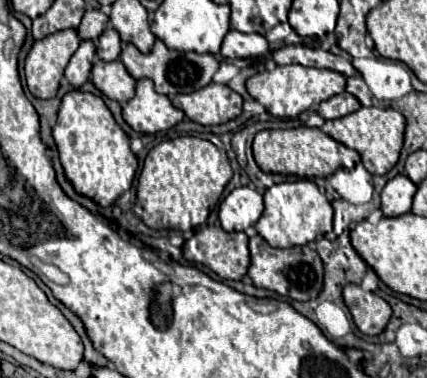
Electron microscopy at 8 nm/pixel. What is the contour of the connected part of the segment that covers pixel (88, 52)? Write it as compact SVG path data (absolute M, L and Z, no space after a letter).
M81 41L79 49L75 51L75 55L71 57L71 61L65 69L67 81L73 87L81 87L91 75L93 61L95 61L95 43L93 41Z

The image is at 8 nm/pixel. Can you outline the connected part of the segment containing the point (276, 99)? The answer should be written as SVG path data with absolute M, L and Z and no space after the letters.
M277 65L273 69L263 69L247 79L247 91L275 117L297 117L303 111L315 109L321 101L331 99L345 91L347 77L331 69L315 69L303 65Z

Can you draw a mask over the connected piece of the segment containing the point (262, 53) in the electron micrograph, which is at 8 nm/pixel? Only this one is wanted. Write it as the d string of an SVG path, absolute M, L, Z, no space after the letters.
M231 29L221 47L221 55L227 59L263 59L267 57L269 43L259 33L241 33L237 29Z

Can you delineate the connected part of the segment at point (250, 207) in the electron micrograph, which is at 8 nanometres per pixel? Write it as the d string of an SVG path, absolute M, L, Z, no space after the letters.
M253 187L233 189L219 205L219 221L225 231L245 231L263 213L263 197Z

